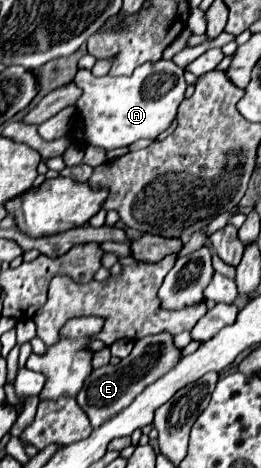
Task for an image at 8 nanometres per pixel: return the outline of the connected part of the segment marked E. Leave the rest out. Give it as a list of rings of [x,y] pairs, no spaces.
[[[161,332],[157,336],[139,338],[135,340],[133,352],[127,358],[123,358],[117,366],[107,364],[93,370],[93,374],[85,380],[75,400],[87,412],[91,426],[99,428],[105,420],[109,420],[109,416],[115,416],[117,412],[121,412],[121,408],[127,408],[149,384],[167,374],[179,360],[181,360],[181,348],[173,348],[173,334]]]

